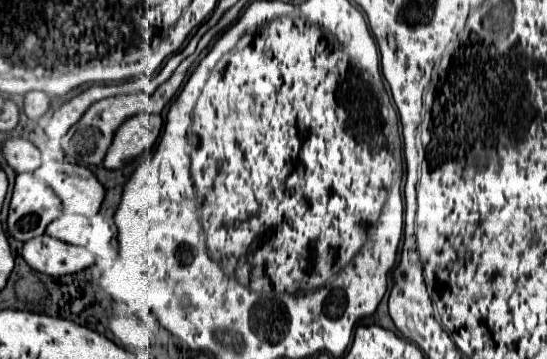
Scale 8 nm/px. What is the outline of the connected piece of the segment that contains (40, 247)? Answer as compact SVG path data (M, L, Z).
M48 235L30 239L28 243L24 243L22 257L32 269L52 277L72 275L96 263L94 255L86 247L72 247Z

